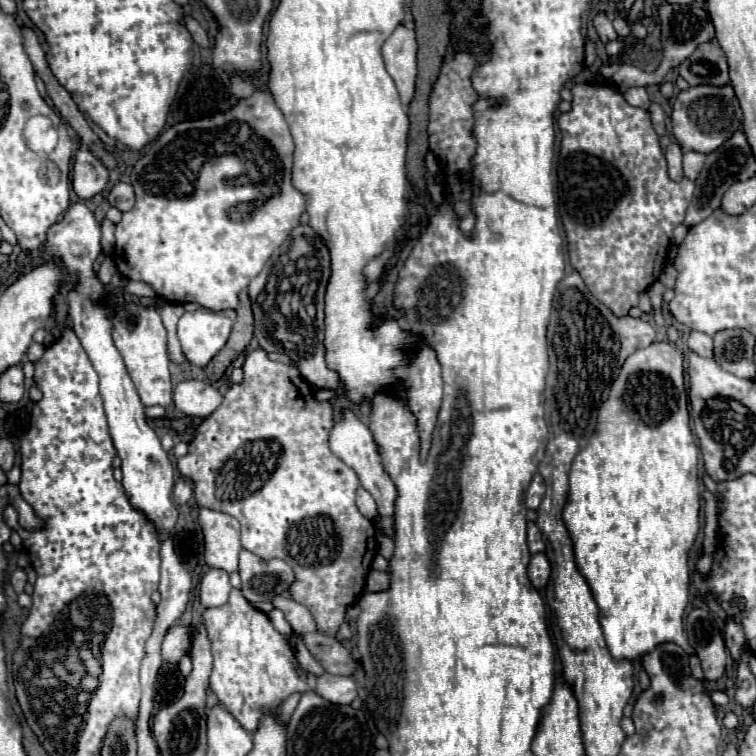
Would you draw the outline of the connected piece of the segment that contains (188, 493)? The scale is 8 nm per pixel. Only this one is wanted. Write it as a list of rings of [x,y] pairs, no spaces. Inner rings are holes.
[[[178,479],[174,485],[174,493],[172,493],[174,501],[178,505],[184,505],[190,497],[192,497],[192,483],[188,479]]]

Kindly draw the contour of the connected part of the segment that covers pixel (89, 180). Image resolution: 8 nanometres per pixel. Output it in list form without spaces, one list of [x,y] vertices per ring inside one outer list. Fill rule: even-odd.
[[[82,147],[76,153],[72,167],[72,189],[78,199],[92,199],[102,193],[108,185],[108,169],[86,149]]]

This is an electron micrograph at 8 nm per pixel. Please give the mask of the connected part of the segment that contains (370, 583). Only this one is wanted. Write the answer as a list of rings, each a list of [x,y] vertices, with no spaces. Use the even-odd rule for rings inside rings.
[[[370,571],[366,579],[366,591],[380,593],[390,589],[390,571]]]

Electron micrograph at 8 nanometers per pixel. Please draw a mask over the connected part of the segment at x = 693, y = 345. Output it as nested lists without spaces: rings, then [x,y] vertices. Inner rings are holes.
[[[692,331],[690,337],[688,337],[688,347],[690,347],[696,355],[706,357],[706,359],[712,359],[712,337],[708,337],[706,333]]]

